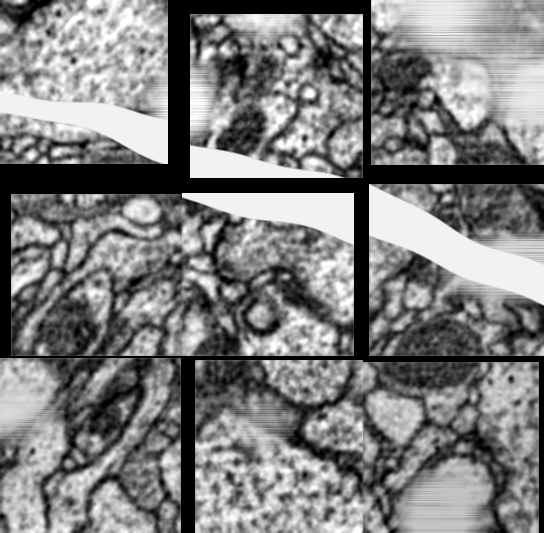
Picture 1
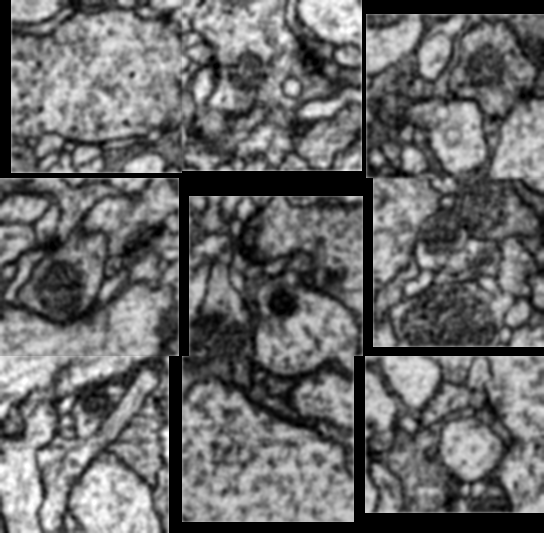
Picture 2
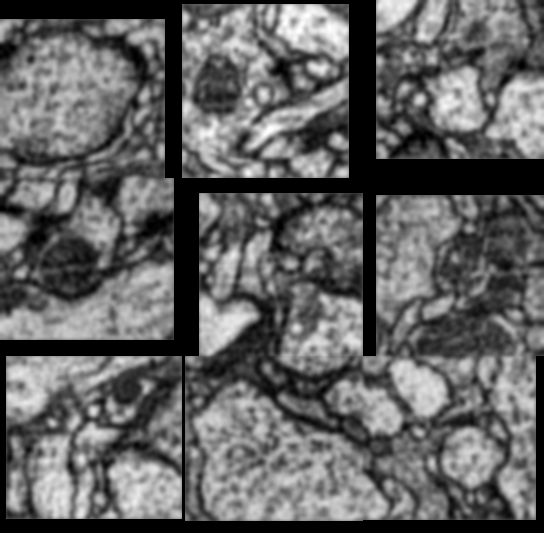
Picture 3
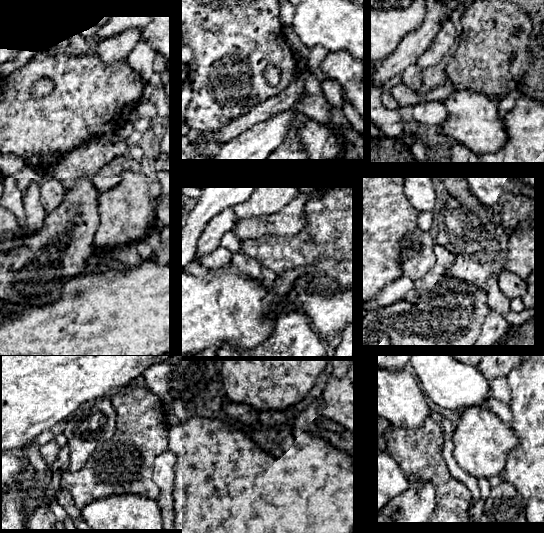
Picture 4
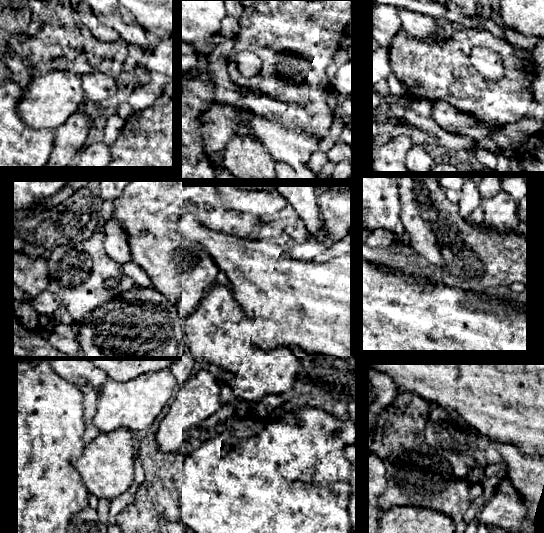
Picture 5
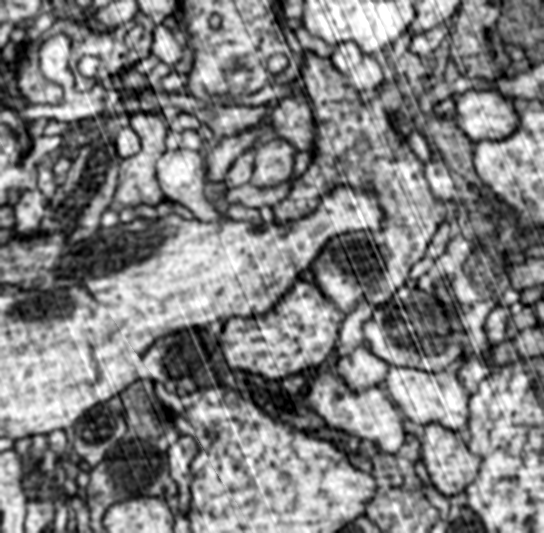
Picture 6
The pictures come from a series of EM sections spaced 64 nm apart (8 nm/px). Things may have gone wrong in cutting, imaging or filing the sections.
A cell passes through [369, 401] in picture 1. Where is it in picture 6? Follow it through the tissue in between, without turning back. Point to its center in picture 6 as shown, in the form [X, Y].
[425, 397]

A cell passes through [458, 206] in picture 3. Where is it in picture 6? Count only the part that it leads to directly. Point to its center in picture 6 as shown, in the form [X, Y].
[443, 185]

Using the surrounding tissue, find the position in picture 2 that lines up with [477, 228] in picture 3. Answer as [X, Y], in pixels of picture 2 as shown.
[458, 202]

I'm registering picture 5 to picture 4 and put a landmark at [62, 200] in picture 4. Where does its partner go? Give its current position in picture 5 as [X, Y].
[437, 191]

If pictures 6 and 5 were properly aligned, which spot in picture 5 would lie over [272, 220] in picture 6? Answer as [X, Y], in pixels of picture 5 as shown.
[253, 229]

